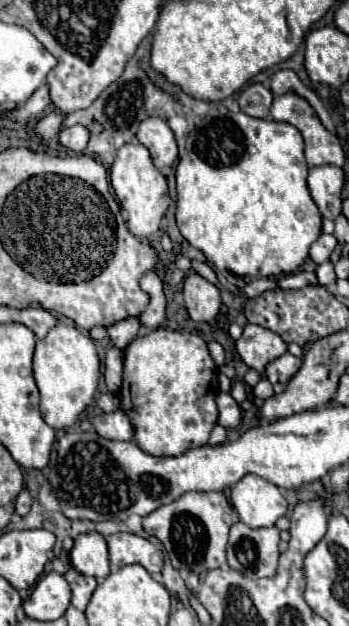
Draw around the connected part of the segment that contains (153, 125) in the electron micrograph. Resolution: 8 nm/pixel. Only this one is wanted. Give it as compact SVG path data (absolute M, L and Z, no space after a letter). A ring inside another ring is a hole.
M160 117L144 119L138 127L136 137L150 151L152 161L158 169L172 165L176 161L178 145L176 145L172 129L168 127L168 123L164 119L160 119Z

